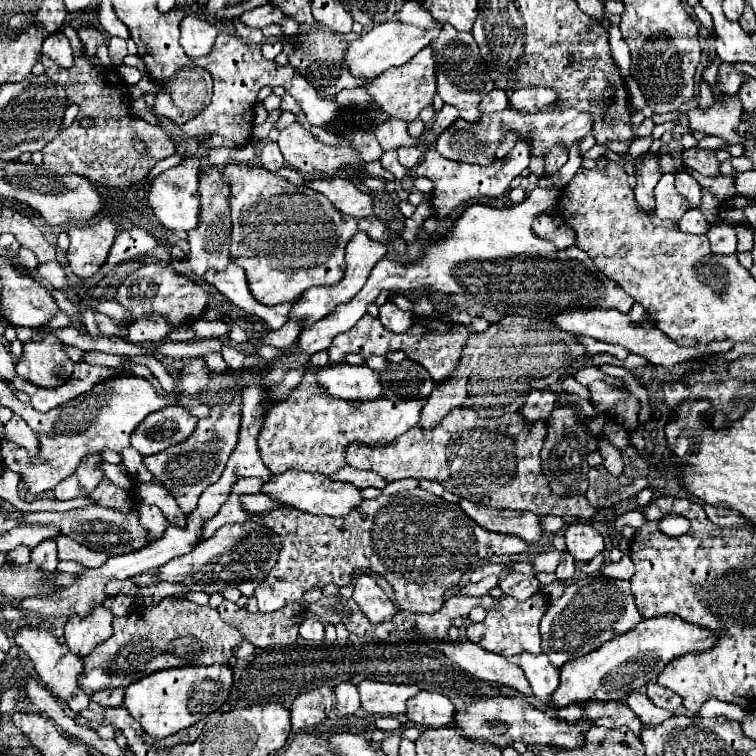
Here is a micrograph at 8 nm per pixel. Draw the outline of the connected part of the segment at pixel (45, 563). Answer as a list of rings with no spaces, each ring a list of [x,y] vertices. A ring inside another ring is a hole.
[[[46,539],[32,549],[32,561],[42,571],[54,571],[58,565],[58,547],[54,539]]]

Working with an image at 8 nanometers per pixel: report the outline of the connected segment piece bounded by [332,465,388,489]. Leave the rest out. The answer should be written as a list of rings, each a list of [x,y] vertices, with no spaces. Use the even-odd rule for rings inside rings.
[[[346,465],[346,469],[340,469],[332,479],[336,479],[336,481],[350,481],[352,485],[358,485],[362,489],[366,489],[366,487],[378,487],[378,489],[382,489],[382,487],[388,485],[386,479],[382,479],[378,473],[354,469],[350,465]]]

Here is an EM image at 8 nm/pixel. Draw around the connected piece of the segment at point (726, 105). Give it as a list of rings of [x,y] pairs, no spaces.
[[[722,95],[720,101],[716,101],[708,109],[694,107],[686,111],[690,131],[702,131],[706,135],[716,135],[724,139],[726,143],[740,143],[738,137],[738,121],[742,113],[742,103],[738,95]]]

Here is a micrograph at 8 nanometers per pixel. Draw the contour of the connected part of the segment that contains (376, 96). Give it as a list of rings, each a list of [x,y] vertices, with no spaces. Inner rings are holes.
[[[430,47],[416,53],[414,59],[410,59],[402,67],[386,69],[382,77],[376,77],[374,81],[362,85],[362,89],[380,105],[382,111],[386,111],[390,117],[398,117],[404,121],[418,119],[420,111],[432,105],[432,99],[436,95],[436,79],[434,79],[434,57],[430,53]]]

